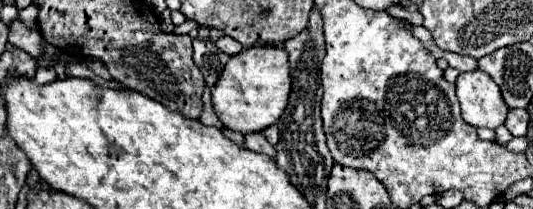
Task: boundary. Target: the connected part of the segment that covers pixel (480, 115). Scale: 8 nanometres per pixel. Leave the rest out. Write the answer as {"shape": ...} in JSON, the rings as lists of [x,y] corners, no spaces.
{"shape":[[[480,70],[462,72],[456,78],[456,96],[462,106],[462,118],[470,126],[486,126],[496,130],[504,124],[508,106],[502,102],[498,84]]]}

